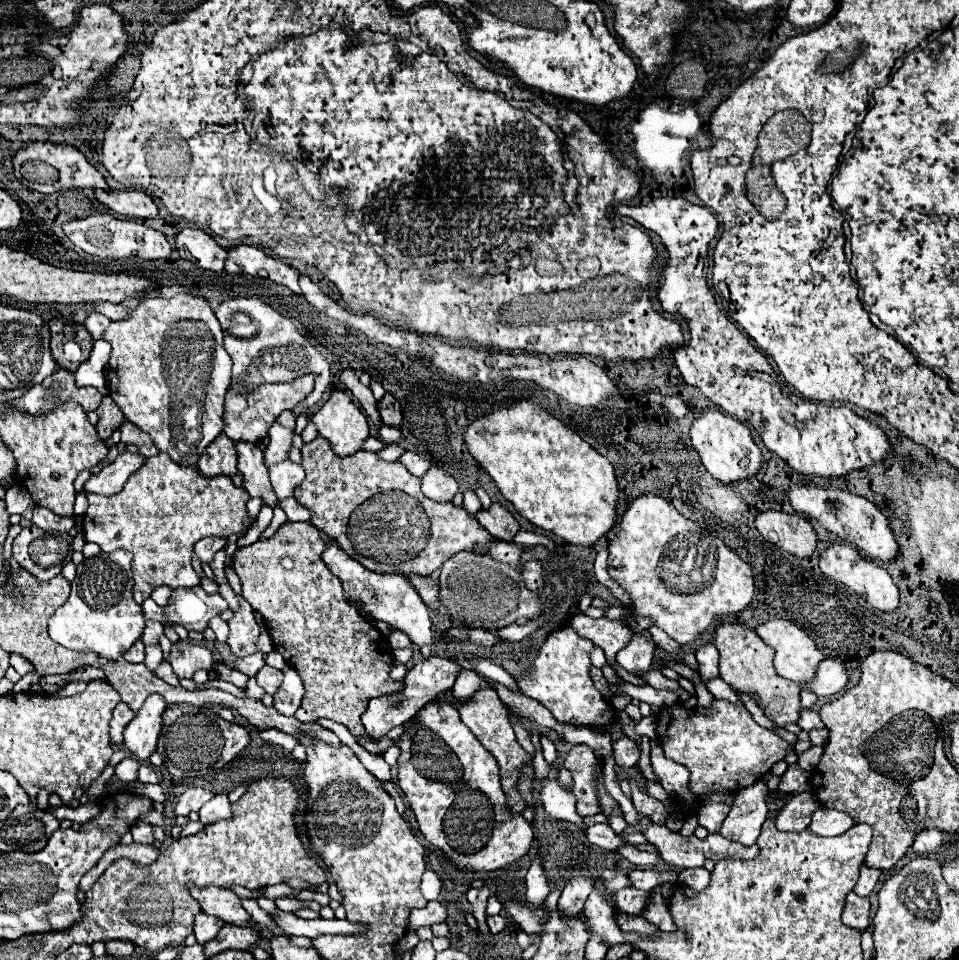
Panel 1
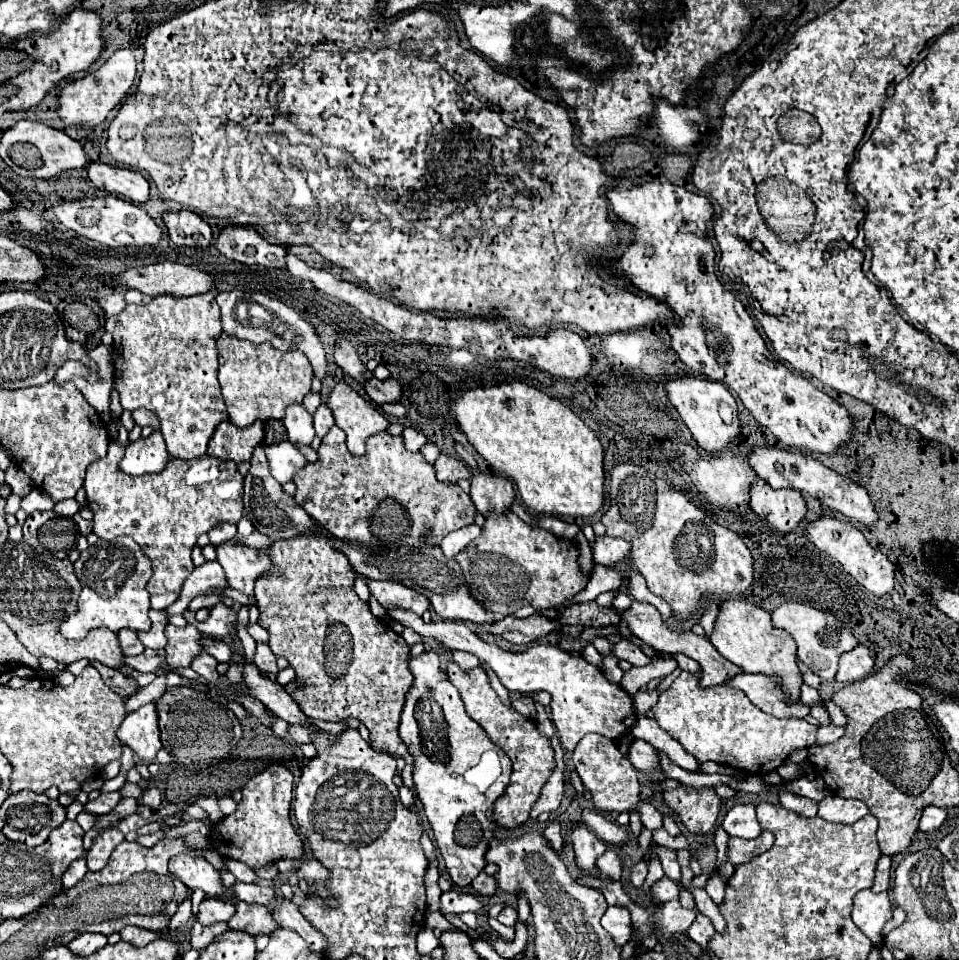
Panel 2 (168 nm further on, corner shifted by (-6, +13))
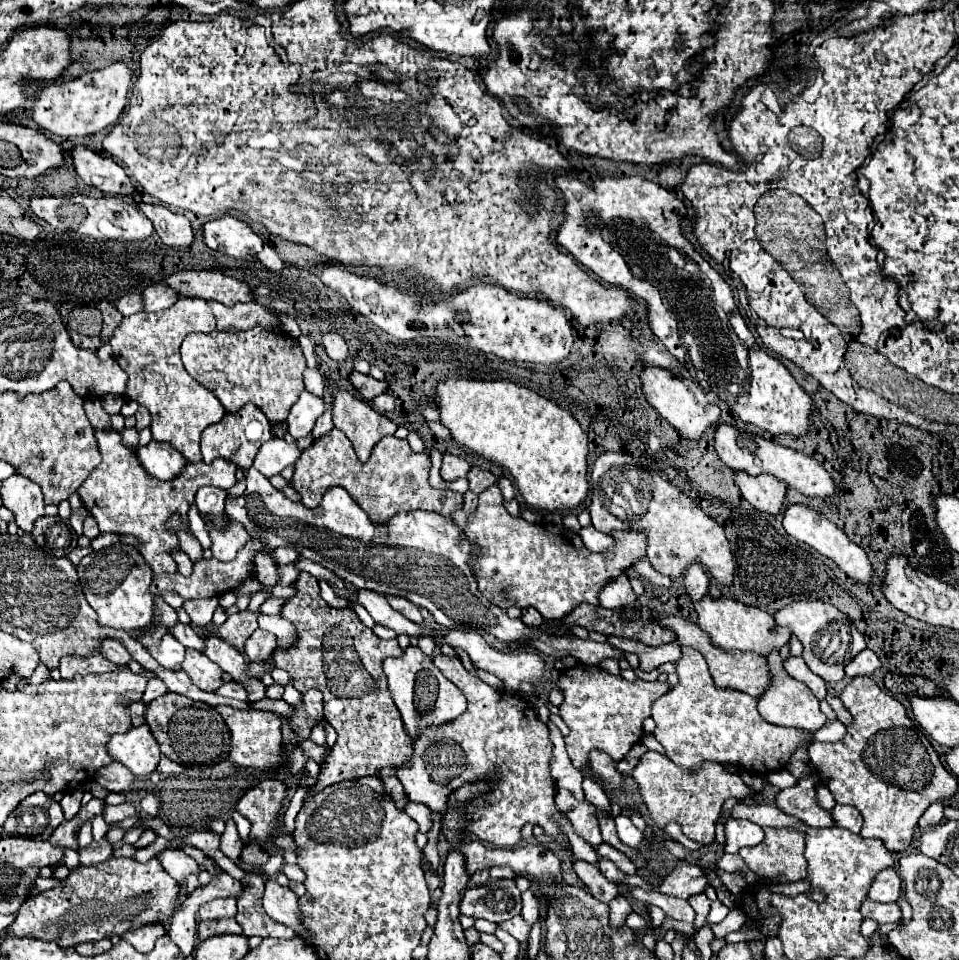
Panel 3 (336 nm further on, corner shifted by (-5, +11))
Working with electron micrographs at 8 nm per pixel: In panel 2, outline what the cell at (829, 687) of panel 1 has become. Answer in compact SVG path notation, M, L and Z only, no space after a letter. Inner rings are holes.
M859 645L849 653L843 653L839 659L839 671L837 671L837 681L843 683L853 683L859 679L865 679L873 671L873 657L867 647Z

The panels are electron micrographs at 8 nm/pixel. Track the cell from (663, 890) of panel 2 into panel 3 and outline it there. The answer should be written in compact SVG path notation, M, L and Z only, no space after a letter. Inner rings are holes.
M678 859L676 867L668 873L668 877L660 883L660 893L672 895L678 899L688 899L696 893L702 893L708 885L704 877L704 869L690 865L686 859Z

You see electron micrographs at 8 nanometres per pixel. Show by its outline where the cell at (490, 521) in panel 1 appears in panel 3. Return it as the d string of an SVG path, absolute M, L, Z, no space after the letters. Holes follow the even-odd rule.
M472 467L468 473L468 481L470 481L470 491L480 495L482 491L486 491L488 487L498 483L498 477L494 477L490 471L484 471L480 467Z

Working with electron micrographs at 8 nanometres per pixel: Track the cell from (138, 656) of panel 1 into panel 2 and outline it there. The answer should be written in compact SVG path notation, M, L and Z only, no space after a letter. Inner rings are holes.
M123 629L123 631L117 633L117 637L119 637L119 647L121 647L123 655L139 655L139 653L143 653L145 647L139 643L135 631Z

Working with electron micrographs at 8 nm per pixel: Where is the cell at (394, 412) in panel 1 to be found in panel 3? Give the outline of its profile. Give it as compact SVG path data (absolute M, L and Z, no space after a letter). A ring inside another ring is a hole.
M352 371L350 383L362 393L362 397L364 397L366 401L372 401L376 395L388 391L388 383L386 383L386 381L376 381L374 377L362 375L362 373L358 373L358 371Z

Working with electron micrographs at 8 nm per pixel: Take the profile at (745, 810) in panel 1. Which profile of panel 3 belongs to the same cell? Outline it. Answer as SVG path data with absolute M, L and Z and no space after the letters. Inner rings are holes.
M728 819L724 831L726 831L726 845L724 845L726 853L738 853L740 847L758 845L764 839L762 827L758 827L748 819Z

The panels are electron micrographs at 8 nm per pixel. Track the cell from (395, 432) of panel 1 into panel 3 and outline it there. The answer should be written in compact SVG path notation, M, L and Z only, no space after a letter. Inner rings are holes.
M382 393L382 395L374 397L372 403L374 403L374 407L376 407L380 413L390 413L390 411L394 411L394 407L396 407L392 395L388 395L388 393Z

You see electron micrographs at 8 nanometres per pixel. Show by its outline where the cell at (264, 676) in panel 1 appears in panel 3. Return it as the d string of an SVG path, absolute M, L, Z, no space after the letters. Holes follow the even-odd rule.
M256 629L246 641L244 651L250 661L268 661L274 653L274 645L276 645L276 637L272 633Z

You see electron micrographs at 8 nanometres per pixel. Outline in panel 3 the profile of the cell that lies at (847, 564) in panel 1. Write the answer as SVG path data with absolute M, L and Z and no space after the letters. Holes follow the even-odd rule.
M792 505L784 511L784 529L788 535L792 535L796 541L800 543L806 543L810 547L814 547L818 553L826 555L828 559L832 559L848 577L852 579L860 579L860 581L866 581L872 585L876 573L874 573L874 567L866 555L866 551L862 547L858 547L854 541L850 541L846 537L846 533L836 527L832 521L828 521L822 513L818 511L812 511L808 509L806 505Z

